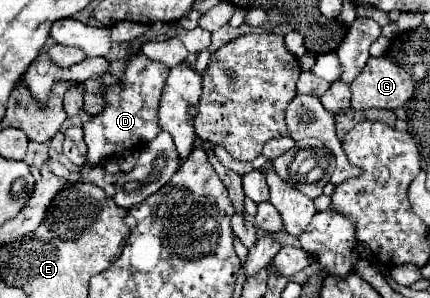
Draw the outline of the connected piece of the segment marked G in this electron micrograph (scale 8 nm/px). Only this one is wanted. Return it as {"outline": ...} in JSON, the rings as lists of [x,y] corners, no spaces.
{"outline":[[[386,56],[370,58],[350,84],[354,108],[402,108],[414,92],[410,74]]]}

